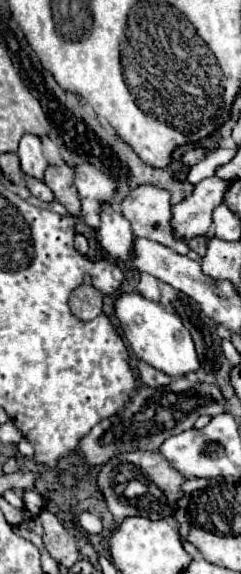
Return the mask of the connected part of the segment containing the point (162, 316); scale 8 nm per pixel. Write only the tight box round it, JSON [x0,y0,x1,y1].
[113,291,199,379]

